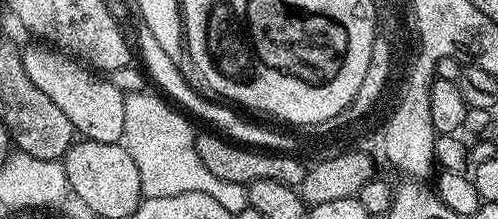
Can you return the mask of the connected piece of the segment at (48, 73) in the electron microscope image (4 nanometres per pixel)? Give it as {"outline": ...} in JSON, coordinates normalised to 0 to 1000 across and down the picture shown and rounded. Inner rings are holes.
{"outline":[[[70,201],[44,233],[50,333],[82,416],[135,521],[151,598],[171,635],[197,648],[243,653],[249,603],[251,425],[231,402],[211,352],[199,347],[175,297],[118,228]]]}

